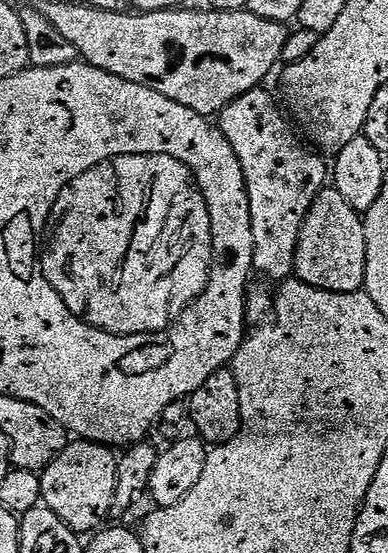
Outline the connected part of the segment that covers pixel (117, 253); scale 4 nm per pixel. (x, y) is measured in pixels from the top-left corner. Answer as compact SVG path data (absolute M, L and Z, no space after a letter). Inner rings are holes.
M142 153L136 157L116 157L114 161L97 163L97 167L85 171L85 175L81 175L78 181L63 188L61 195L55 200L55 206L51 208L51 238L47 241L47 254L42 254L41 264L45 279L49 279L53 291L61 295L65 307L69 307L69 311L73 311L73 315L80 317L85 324L122 337L138 333L156 333L180 317L183 310L192 305L205 291L211 274L213 255L213 239L205 233L199 235L199 245L195 245L195 251L189 255L189 261L183 263L183 273L189 271L187 283L191 283L191 287L185 287L184 299L177 301L176 297L165 291L160 293L148 287L135 289L135 284L147 281L144 262L147 260L148 249L151 249L155 233L162 225L164 216L168 214L172 197L175 197L176 189L183 185L186 175L188 171L185 163L157 153ZM114 173L123 178L120 179L119 185L111 189L111 176Z

